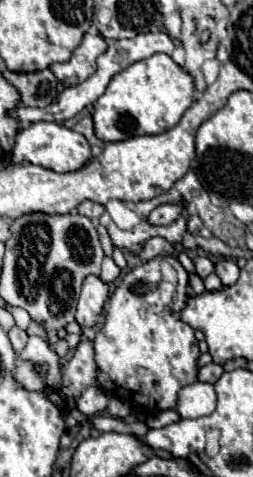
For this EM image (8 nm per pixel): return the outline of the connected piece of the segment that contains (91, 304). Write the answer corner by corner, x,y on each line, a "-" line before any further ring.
89,275
83,281
83,289
77,305
77,323
81,327
95,325
107,297
109,297
109,285
103,283
97,275

